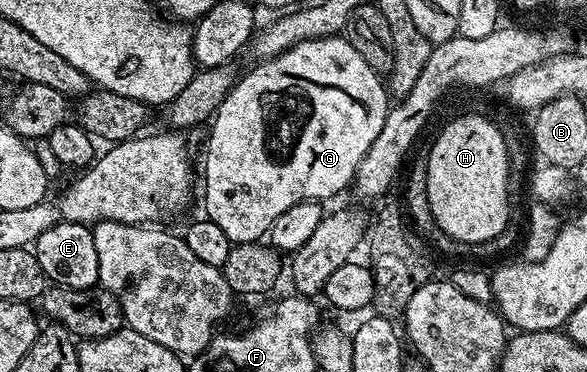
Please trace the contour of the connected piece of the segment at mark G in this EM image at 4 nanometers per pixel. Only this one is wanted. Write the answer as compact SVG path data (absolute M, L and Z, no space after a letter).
M346 37L306 39L254 65L244 79L242 76L236 82L215 112L209 123L211 136L207 139L205 215L225 232L233 245L262 240L273 221L301 201L327 201L330 195L346 187L348 190L369 145L381 133L389 110L389 91L384 80Z

